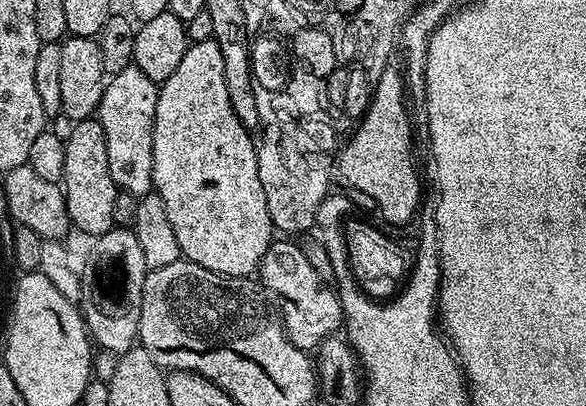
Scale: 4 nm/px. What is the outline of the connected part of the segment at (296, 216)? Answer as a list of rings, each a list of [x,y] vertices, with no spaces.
[[[265,130],[257,144],[259,182],[267,197],[267,210],[278,233],[297,238],[300,232],[312,229],[317,223],[319,206],[326,203],[329,192],[329,175],[335,172],[335,160],[331,157],[300,154],[285,154],[285,148],[271,130]]]

